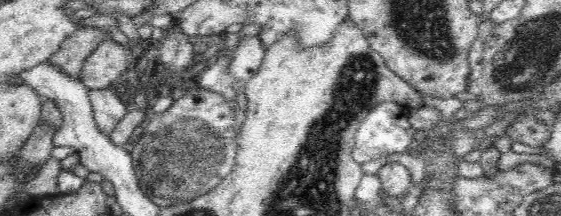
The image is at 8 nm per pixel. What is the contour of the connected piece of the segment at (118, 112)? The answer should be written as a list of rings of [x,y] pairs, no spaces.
[[[107,87],[100,90],[90,90],[88,93],[94,111],[97,127],[103,134],[110,136],[113,128],[126,114],[125,100],[117,96],[114,91]]]

